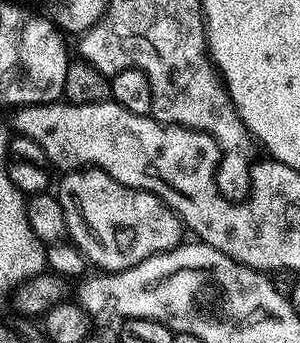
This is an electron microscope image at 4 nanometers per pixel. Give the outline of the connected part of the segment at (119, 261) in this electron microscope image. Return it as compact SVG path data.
M81 168L63 175L58 189L58 197L62 204L62 212L66 212L68 225L67 237L80 249L93 267L104 272L125 270L136 266L150 256L172 250L181 245L180 230L182 223L175 212L169 208L158 196L145 190L135 190L126 184L118 184L104 170L95 168Z

